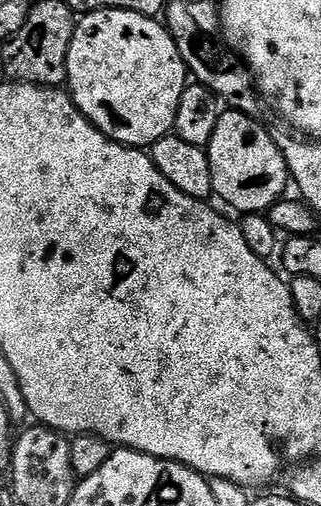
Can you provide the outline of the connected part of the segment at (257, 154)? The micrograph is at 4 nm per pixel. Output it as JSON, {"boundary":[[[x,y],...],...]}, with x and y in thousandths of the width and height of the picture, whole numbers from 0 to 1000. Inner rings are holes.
{"boundary":[[[738,215],[688,221],[679,251],[667,251],[667,275],[642,291],[660,379],[748,425],[819,423],[888,387],[885,372],[903,366],[897,324],[860,289],[857,269],[835,265],[798,237]]]}

